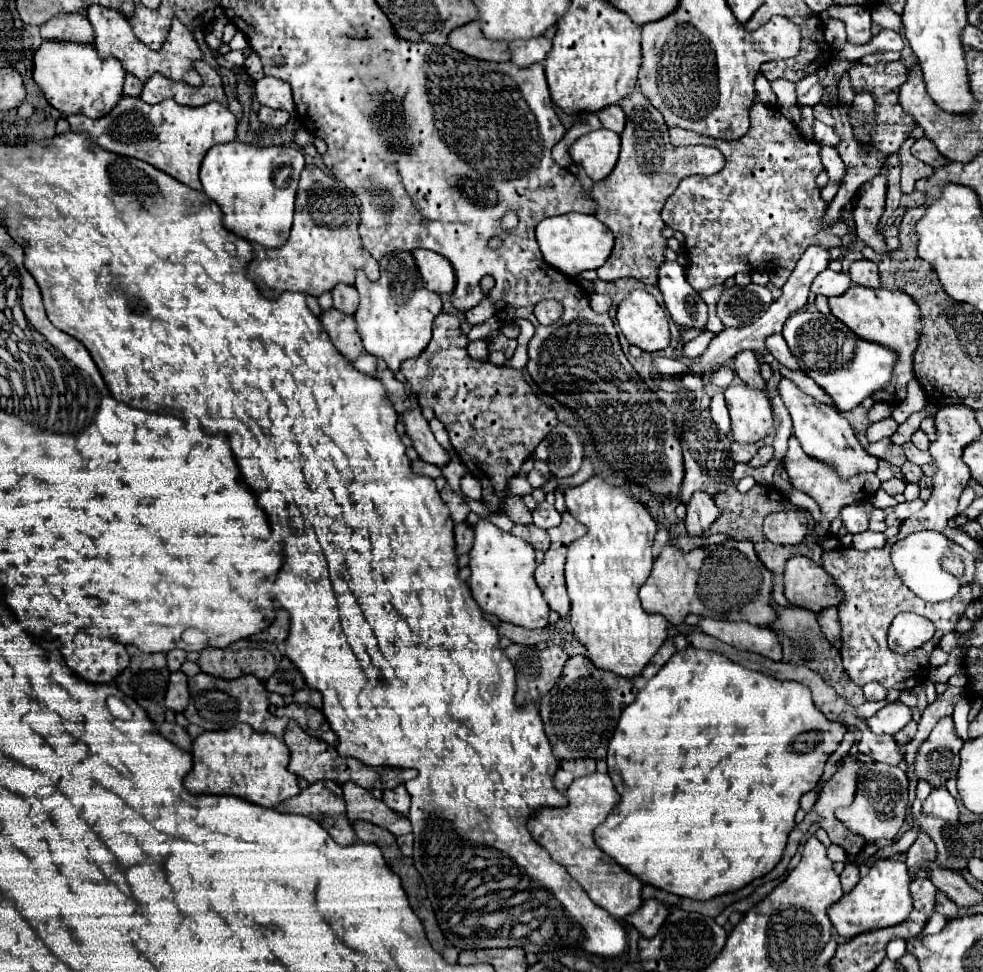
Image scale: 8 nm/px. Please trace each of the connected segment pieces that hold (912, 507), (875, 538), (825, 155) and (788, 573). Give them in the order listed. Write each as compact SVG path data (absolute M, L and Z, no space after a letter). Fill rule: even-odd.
M920 498L914 500L914 502L902 502L902 504L894 506L894 512L896 512L896 516L900 516L902 520L906 520L906 518L910 518L914 512L918 512L924 504L926 504L926 502L920 500Z
M866 530L862 534L856 534L852 540L852 548L856 550L870 550L870 548L882 548L886 544L886 536L880 532Z
M820 146L820 158L822 158L822 164L824 164L826 172L828 172L828 178L842 182L842 178L846 174L846 166L844 166L840 154L836 152L836 148Z
M794 556L786 562L784 584L788 602L814 614L838 606L844 600L844 592L840 592L836 580L806 556Z

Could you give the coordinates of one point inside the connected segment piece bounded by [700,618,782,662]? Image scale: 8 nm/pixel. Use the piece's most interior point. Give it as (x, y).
(741, 635)

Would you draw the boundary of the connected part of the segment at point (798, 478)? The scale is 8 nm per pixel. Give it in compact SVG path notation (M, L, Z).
M790 436L788 452L786 452L786 456L784 456L784 468L786 468L788 476L790 476L790 484L792 484L796 490L808 494L810 498L814 498L814 500L818 502L818 506L820 506L820 510L822 510L822 522L820 522L820 526L822 526L824 530L828 530L830 522L840 516L840 510L842 510L844 506L850 506L852 502L868 500L868 498L880 488L880 480L876 478L876 474L858 474L858 476L850 478L848 482L842 482L842 480L838 478L838 474L836 474L830 466L826 466L826 464L822 464L822 462L810 458L810 456L802 450L800 442L798 442L794 436Z

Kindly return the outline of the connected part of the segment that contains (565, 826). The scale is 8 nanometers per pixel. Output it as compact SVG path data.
M594 772L590 776L578 778L566 790L566 798L568 806L542 808L528 818L528 830L532 838L540 846L544 846L558 864L562 864L568 870L568 874L586 890L586 894L596 906L604 908L618 920L636 912L642 904L642 882L636 876L624 872L618 864L614 864L600 848L596 848L592 838L594 828L606 820L606 816L620 800L610 776Z

